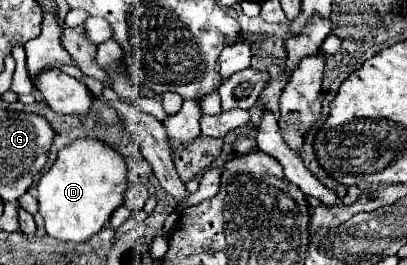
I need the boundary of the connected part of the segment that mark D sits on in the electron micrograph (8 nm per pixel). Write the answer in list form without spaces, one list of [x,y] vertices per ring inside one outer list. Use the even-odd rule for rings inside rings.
[[[78,138],[64,146],[58,152],[56,162],[52,168],[40,178],[38,182],[38,204],[40,204],[40,214],[46,222],[46,234],[64,242],[86,242],[94,234],[98,234],[104,224],[110,220],[112,212],[122,206],[124,202],[124,192],[128,188],[128,174],[130,168],[124,162],[122,154],[112,148],[110,144],[98,140],[98,138]]]

